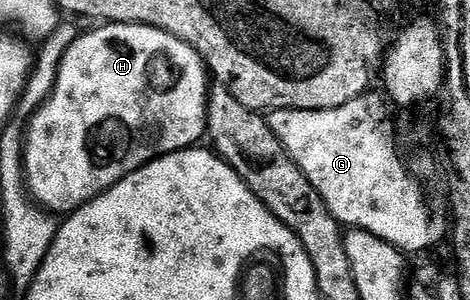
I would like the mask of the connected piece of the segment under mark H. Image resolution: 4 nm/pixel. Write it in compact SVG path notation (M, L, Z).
M105 21L94 27L97 28L87 32L86 35L78 34L74 38L73 44L65 50L65 56L61 59L61 67L57 70L57 80L53 86L53 92L49 94L42 107L38 107L32 115L28 116L27 126L23 131L23 166L27 190L36 202L53 213L76 211L84 203L90 203L96 195L102 195L110 187L114 187L120 179L127 178L132 171L138 171L145 164L152 163L157 156L168 155L170 151L192 147L200 140L197 139L200 135L202 138L206 134L205 104L209 101L211 79L207 74L205 60L192 45L175 37L170 31L152 27L150 23Z

